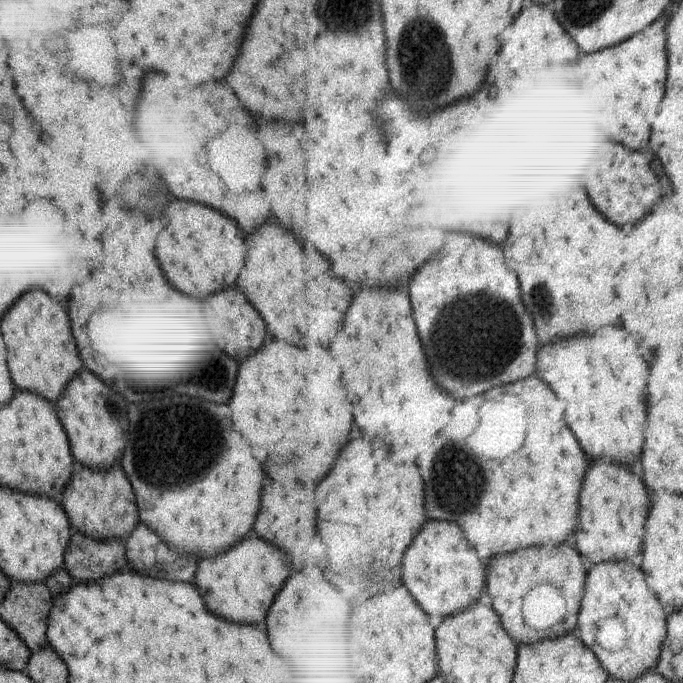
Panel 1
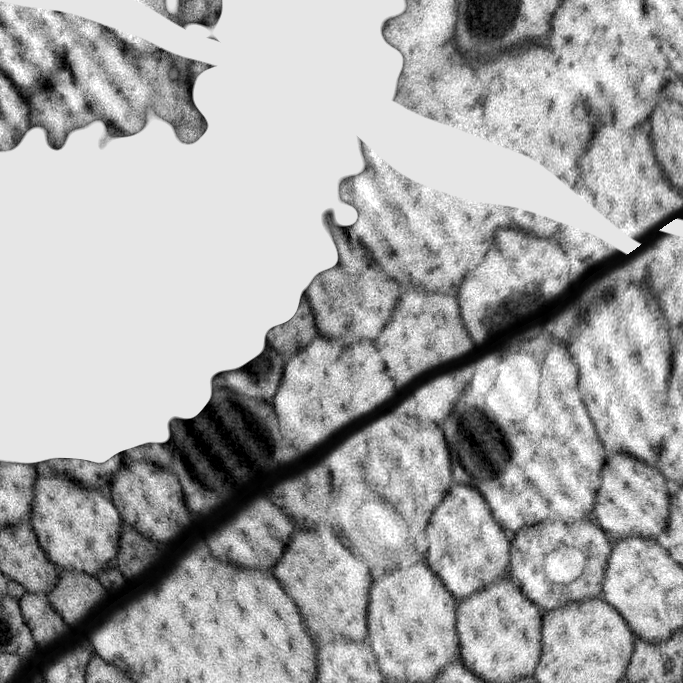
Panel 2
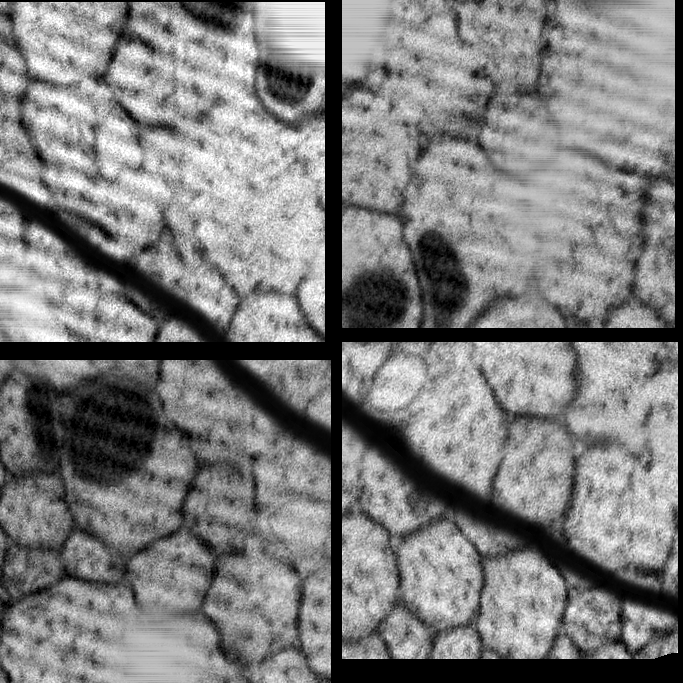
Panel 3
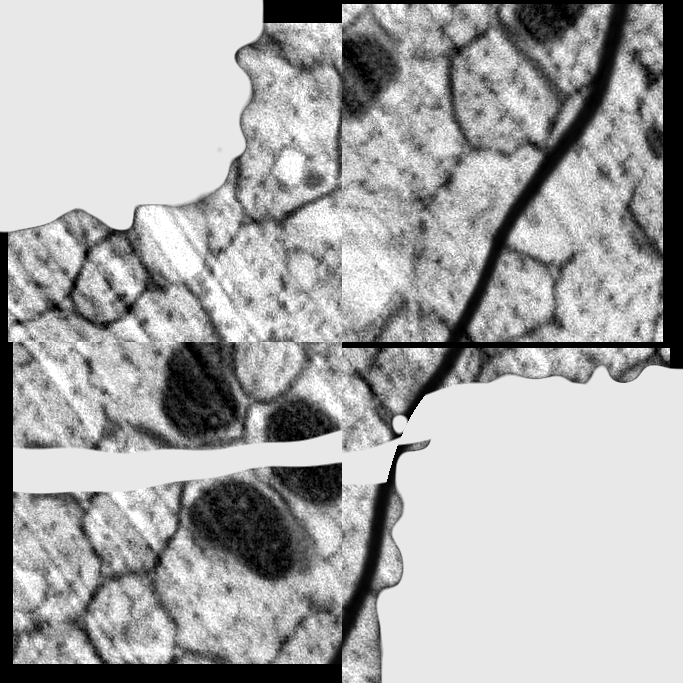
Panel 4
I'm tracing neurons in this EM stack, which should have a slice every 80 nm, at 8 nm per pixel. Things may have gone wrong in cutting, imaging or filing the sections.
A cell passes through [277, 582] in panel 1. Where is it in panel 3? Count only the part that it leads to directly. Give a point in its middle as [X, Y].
[148, 572]

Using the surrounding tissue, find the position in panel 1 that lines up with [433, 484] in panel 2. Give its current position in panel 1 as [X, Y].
[411, 526]

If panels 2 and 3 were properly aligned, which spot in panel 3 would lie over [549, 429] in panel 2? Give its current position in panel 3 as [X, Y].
[440, 405]

